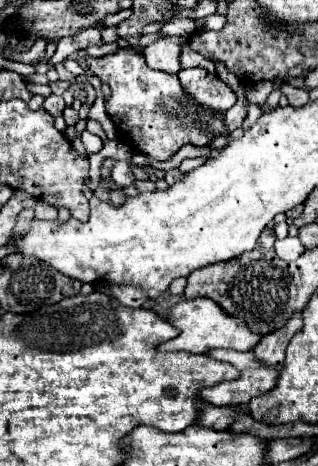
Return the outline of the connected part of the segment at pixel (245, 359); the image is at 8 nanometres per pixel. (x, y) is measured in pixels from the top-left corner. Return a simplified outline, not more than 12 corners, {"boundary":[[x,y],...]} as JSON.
{"boundary":[[212,350],[240,378],[200,390],[214,406],[240,406],[276,386],[276,368],[254,352]]}

